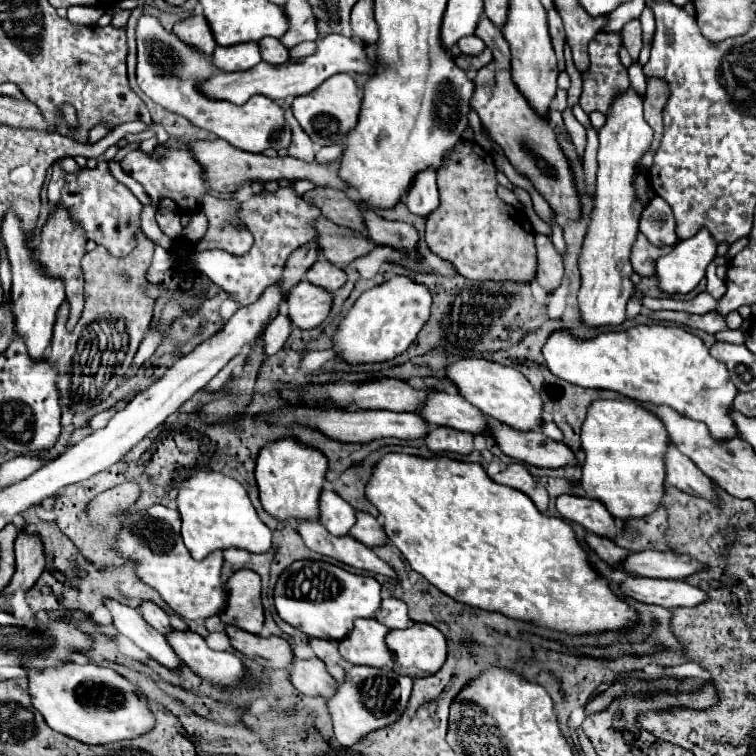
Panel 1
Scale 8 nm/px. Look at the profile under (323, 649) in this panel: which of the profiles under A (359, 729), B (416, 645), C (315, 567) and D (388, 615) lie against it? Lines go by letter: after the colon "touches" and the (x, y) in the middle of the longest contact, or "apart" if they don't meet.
A: touches (344, 675)
B: apart
C: touches (324, 638)
D: apart

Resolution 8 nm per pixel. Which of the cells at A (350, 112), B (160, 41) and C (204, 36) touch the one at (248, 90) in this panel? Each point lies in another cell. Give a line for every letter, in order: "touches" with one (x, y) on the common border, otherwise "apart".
A: touches (323, 82)
B: touches (227, 101)
C: apart

